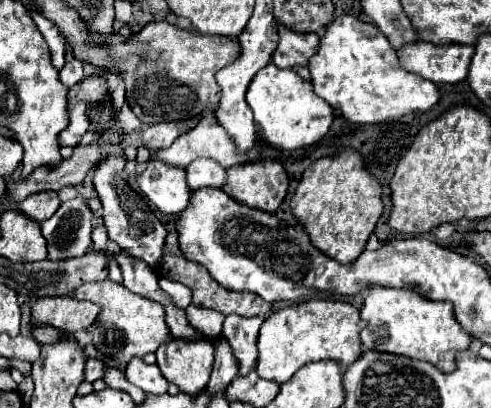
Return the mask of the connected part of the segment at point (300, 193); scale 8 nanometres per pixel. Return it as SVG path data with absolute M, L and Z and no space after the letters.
M350 147L334 157L314 161L302 175L300 185L290 201L292 215L304 225L312 245L336 259L338 263L354 263L364 251L384 205L378 181L364 167L362 155Z

